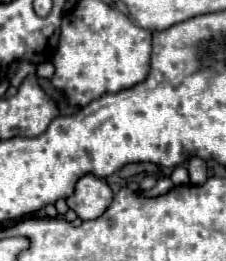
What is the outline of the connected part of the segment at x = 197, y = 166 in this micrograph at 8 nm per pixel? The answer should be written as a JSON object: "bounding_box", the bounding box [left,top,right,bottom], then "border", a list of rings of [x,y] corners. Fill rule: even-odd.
{"bounding_box":[188,158,206,186],"border":[[[190,158],[188,174],[190,174],[192,184],[200,186],[202,182],[206,182],[206,162],[202,158]]]}

